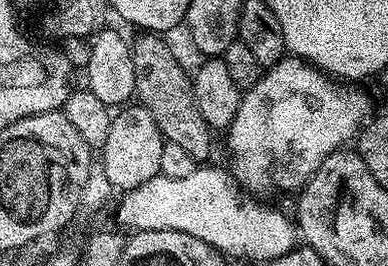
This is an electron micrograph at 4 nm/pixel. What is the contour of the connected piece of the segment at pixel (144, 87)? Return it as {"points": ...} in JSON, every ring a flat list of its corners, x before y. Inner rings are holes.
{"points":[[146,35,143,41,134,41,134,70,136,71,137,100,156,119,156,127,160,127,163,138,177,143,192,159,199,163,209,162,206,156,206,127,209,125,200,115,200,107,196,107,196,95,191,74,174,58,174,53,165,45,165,40,154,35]]}

